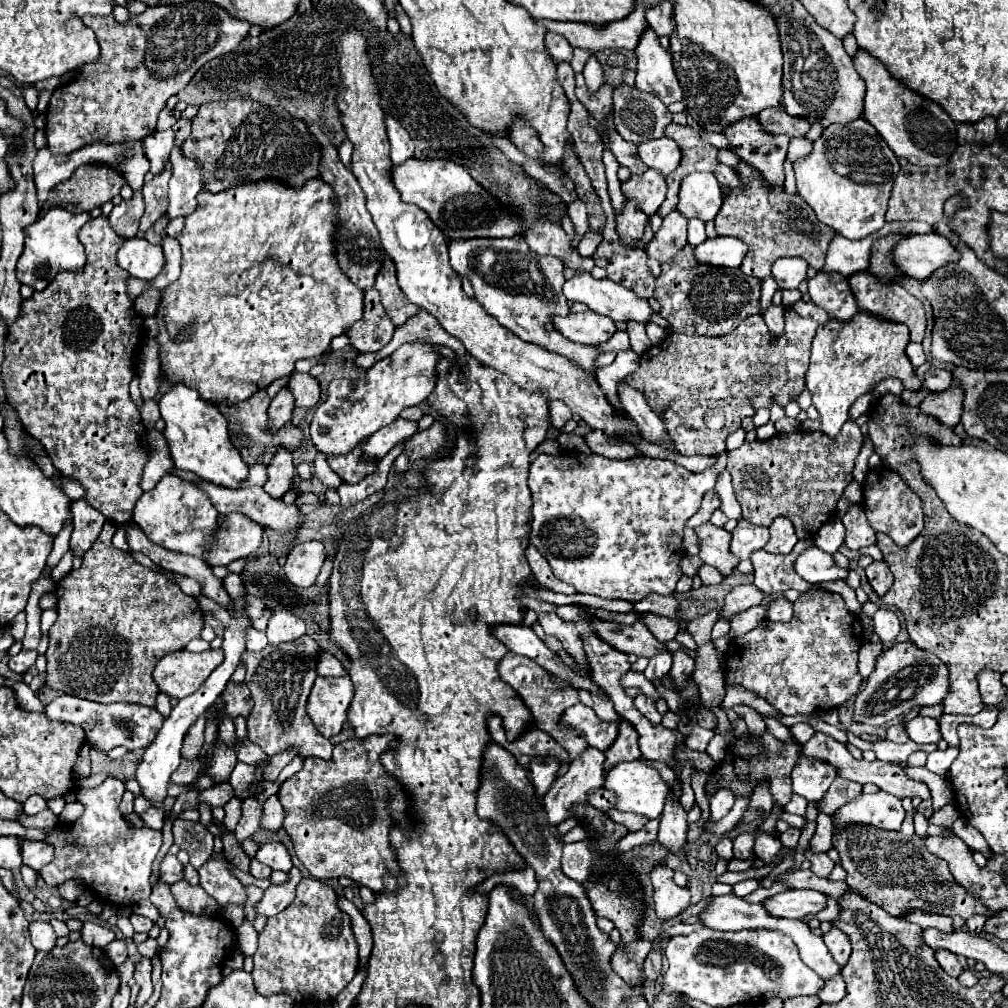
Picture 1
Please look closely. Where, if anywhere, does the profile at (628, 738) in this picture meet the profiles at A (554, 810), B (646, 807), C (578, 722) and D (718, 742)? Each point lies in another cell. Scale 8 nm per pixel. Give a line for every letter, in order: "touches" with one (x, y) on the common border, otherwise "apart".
A: touches (604, 761)
B: touches (621, 762)
C: touches (616, 738)
D: apart

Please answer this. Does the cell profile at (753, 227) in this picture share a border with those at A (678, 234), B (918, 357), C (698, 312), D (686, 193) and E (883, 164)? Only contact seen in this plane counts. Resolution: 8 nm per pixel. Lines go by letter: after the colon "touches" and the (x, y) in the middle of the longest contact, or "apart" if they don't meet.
A: apart
B: apart
C: touches (749, 274)
D: touches (720, 207)
E: touches (813, 212)

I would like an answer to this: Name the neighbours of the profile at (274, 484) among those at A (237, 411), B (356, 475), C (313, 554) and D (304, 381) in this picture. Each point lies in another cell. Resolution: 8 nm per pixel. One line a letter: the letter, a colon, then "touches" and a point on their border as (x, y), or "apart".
A: touches (277, 452)
B: apart
C: apart
D: apart

